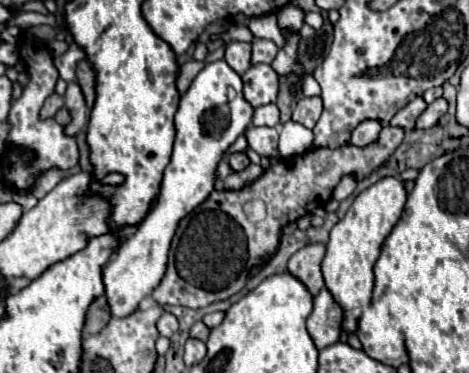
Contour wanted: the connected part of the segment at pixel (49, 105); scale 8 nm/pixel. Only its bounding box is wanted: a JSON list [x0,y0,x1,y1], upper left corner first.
[39,93,63,119]

